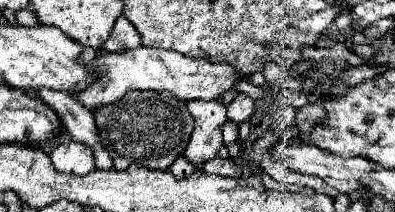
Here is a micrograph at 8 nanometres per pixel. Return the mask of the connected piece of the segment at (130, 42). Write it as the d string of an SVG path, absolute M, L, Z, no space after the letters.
M119 16L109 40L103 44L103 50L115 52L115 50L123 50L123 48L135 48L139 44L141 44L139 32L133 28L133 24L125 16Z

